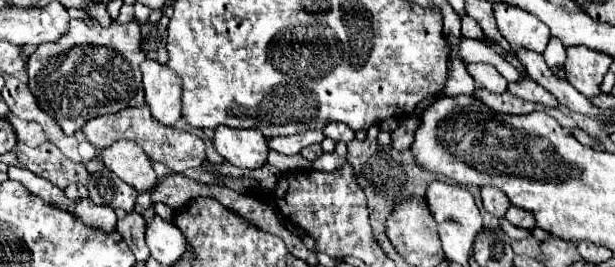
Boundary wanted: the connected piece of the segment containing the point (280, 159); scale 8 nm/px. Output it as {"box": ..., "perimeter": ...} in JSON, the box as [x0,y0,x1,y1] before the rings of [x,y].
{"box":[267,150,311,173],"perimeter":[[[271,150],[268,153],[267,162],[281,173],[286,172],[303,172],[303,170],[309,170],[311,168],[311,162],[305,160],[301,154],[295,154],[295,156],[283,156],[275,150]]]}

